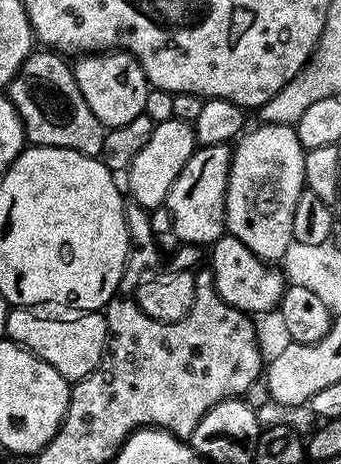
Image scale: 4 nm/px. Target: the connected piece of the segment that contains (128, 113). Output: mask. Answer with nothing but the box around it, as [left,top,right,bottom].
[73,50,149,129]

